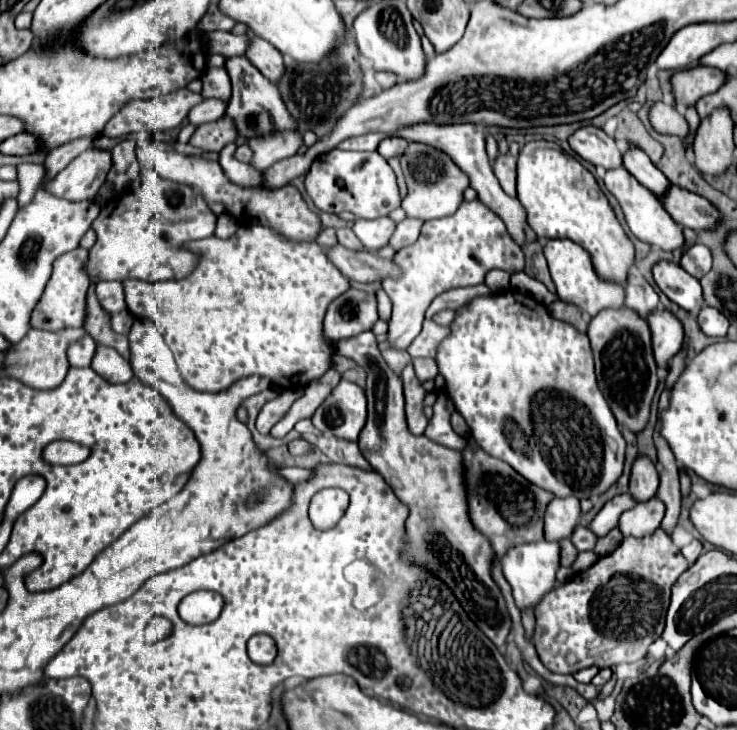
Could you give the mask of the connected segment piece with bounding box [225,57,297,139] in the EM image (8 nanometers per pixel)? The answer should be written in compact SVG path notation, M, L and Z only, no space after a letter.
M229 57L225 61L225 69L231 77L233 83L233 95L231 101L227 105L227 113L235 125L241 137L259 137L259 135L267 135L271 133L271 119L273 119L273 127L275 129L297 129L293 117L289 115L289 111L285 109L281 95L277 91L277 85L273 85L273 81L269 81L267 77L263 77L251 63L247 57Z

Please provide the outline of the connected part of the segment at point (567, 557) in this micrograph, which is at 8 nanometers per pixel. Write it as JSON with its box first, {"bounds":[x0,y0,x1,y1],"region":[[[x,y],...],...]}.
{"bounds":[559,539,579,567],"region":[[[569,539],[559,541],[559,545],[561,545],[561,565],[563,565],[563,567],[571,567],[573,561],[577,559],[577,553],[579,553],[579,551],[573,547],[573,543],[571,543]]]}

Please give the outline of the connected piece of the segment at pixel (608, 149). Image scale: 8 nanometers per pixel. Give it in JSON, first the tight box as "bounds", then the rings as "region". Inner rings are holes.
{"bounds":[569,125,621,169],"region":[[[587,125],[577,129],[569,137],[571,149],[591,165],[601,165],[605,169],[615,169],[621,165],[621,151],[613,137],[609,137],[603,129]]]}

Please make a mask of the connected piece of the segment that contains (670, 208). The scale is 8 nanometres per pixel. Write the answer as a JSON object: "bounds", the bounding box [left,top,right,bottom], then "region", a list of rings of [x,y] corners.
{"bounds":[661,185,719,229],"region":[[[677,185],[669,187],[669,193],[665,193],[665,201],[661,201],[661,205],[675,223],[689,229],[713,229],[719,221],[717,209],[707,199]]]}

